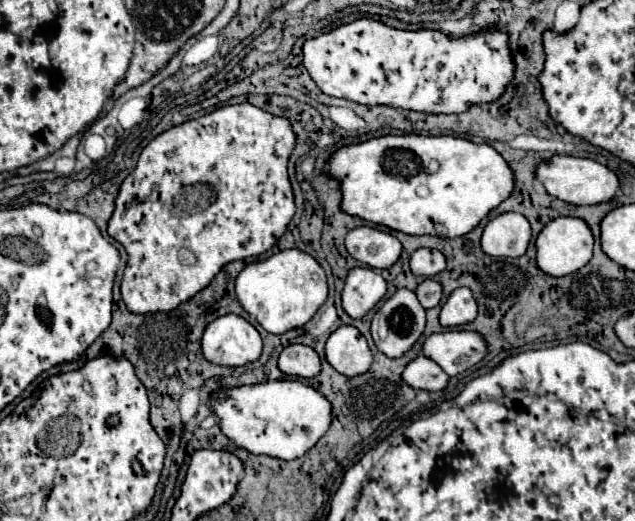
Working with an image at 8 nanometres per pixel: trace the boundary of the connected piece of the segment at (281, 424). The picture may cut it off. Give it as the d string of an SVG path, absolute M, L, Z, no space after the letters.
M269 380L253 386L239 386L233 390L219 390L211 396L211 406L215 416L221 420L223 434L237 446L249 450L251 454L267 454L279 460L295 460L313 448L319 438L331 426L331 402L311 386L299 380Z

